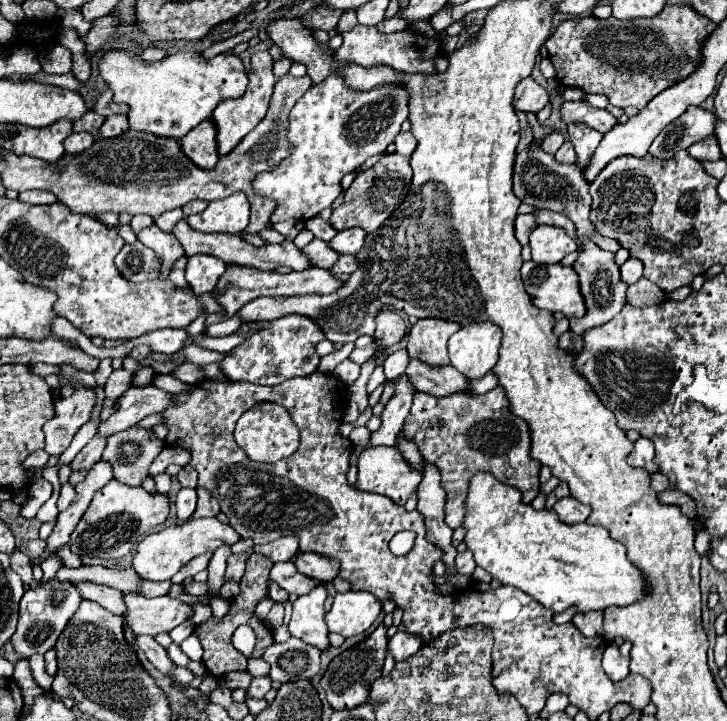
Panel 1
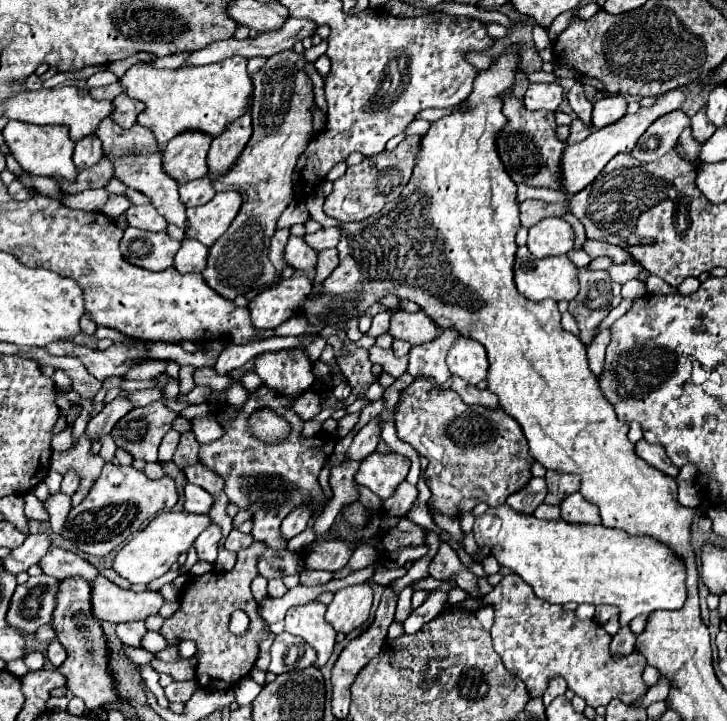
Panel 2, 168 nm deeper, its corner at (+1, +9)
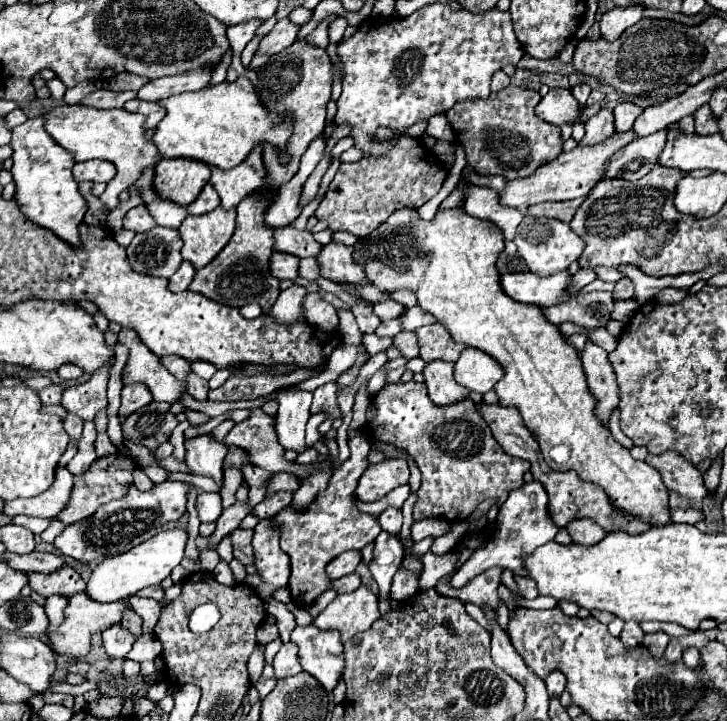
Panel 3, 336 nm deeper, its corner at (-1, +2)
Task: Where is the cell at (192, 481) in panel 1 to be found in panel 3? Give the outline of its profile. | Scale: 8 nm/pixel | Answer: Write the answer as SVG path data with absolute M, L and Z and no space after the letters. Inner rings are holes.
M190 372L190 374L188 374L186 384L188 384L188 394L190 394L190 396L194 396L196 400L206 400L208 390L210 390L206 380L202 380L200 376L196 376L194 372Z

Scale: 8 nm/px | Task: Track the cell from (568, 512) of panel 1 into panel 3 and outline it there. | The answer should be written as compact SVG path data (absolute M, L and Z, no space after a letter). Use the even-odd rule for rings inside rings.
M588 518L570 522L570 526L566 526L566 528L568 528L568 534L572 536L574 544L582 544L582 546L594 546L606 536L606 532L596 522L590 522Z

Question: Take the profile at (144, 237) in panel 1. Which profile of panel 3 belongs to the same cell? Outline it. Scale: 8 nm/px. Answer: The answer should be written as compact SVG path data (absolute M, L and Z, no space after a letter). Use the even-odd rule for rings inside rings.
M144 204L128 210L128 214L124 216L124 228L126 228L126 230L146 232L146 230L152 230L154 224L156 224L156 222L154 222L154 218L148 214L148 210L146 210Z

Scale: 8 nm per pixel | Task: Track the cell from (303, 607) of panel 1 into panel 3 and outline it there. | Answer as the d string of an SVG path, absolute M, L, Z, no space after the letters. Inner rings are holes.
M312 624L296 626L292 632L292 642L298 646L298 658L304 672L312 674L324 686L326 692L332 692L338 686L340 676L344 674L344 646L338 638L338 632L324 632Z

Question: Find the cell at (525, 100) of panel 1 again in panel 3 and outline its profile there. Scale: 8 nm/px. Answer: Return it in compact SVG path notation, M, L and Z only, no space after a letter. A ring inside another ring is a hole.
M552 88L536 106L536 114L554 126L578 124L580 122L580 104L566 88Z

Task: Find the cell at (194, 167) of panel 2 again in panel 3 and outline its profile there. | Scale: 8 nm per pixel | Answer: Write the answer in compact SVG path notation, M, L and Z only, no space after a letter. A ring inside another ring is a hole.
M158 162L154 168L154 190L160 198L188 206L198 198L206 182L210 180L210 168L198 166L198 162Z

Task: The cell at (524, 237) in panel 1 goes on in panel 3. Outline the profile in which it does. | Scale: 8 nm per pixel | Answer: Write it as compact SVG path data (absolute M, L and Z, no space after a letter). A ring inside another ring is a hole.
M586 196L568 200L568 202L542 202L538 206L530 206L528 214L534 214L534 218L558 218L562 222L570 222L578 210L578 206L586 200Z

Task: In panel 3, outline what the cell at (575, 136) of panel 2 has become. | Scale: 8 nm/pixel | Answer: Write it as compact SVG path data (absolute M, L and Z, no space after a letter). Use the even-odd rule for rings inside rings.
M602 108L598 114L588 118L584 126L586 126L586 136L584 136L582 144L598 144L616 132L614 114L608 108Z

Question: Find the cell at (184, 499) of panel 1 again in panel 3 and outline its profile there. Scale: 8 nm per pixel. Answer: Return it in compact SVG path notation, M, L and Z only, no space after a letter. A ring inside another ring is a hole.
M202 492L202 494L198 494L196 508L198 508L198 514L200 514L202 522L214 522L222 514L220 496L218 494L206 494L206 492Z

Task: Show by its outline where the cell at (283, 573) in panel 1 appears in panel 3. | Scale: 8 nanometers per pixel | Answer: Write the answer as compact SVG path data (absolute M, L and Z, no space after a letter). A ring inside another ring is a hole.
M354 572L354 574L348 574L348 576L342 576L338 580L334 580L334 590L338 594L344 594L344 592L354 592L358 586L360 586L360 576Z

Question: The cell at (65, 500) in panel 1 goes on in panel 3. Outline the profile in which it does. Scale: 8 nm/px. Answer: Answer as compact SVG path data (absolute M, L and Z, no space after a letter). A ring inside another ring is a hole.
M84 422L84 432L82 432L82 438L78 442L78 452L76 456L68 462L68 470L74 474L74 476L80 476L84 474L90 464L98 458L96 452L94 452L94 442L96 442L96 428L94 428L94 422Z

